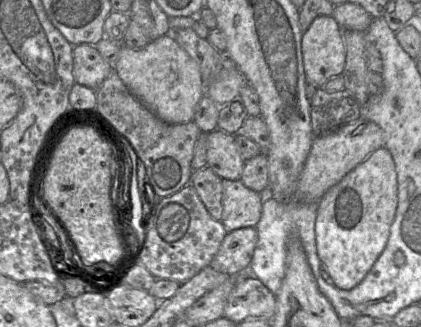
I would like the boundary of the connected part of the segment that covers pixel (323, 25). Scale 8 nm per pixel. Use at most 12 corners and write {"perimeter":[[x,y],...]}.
{"perimeter":[[333,16],[303,32],[307,83],[342,75],[343,30]]}

